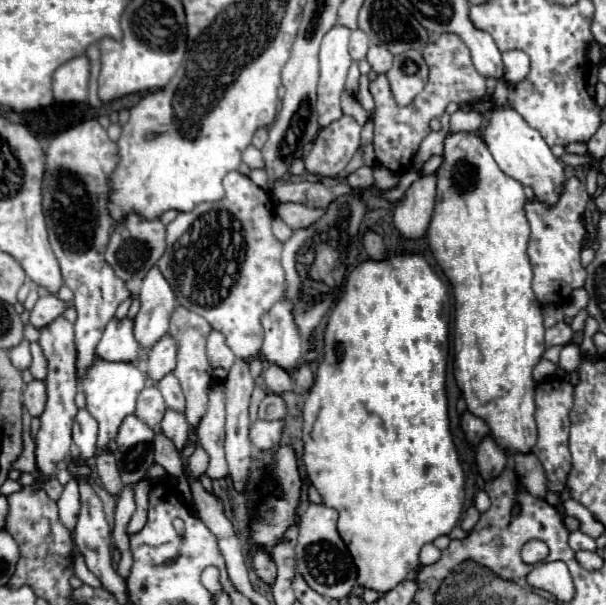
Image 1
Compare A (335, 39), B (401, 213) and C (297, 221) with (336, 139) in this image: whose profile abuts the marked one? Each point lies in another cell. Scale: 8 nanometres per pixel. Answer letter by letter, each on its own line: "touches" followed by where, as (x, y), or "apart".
A: touches (332, 122)
B: apart
C: apart

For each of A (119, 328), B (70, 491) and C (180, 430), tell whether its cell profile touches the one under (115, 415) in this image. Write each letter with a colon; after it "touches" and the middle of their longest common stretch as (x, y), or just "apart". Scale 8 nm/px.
A: touches (116, 361)
B: apart
C: apart

